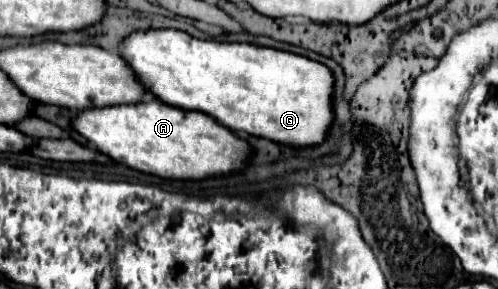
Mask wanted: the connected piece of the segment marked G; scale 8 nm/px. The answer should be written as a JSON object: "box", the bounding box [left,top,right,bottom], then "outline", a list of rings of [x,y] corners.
{"box":[118,28,334,146],"outline":[[[172,28],[136,30],[120,42],[118,52],[124,58],[124,62],[132,68],[136,80],[154,98],[182,110],[204,112],[230,130],[242,130],[246,134],[270,138],[274,142],[290,146],[314,146],[324,140],[326,130],[332,122],[332,108],[330,108],[330,96],[334,88],[332,72],[324,64],[314,62],[300,54],[246,42],[240,44],[240,42],[198,40],[186,32]]]}

